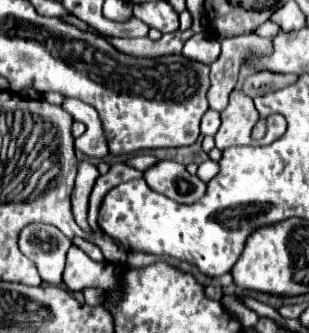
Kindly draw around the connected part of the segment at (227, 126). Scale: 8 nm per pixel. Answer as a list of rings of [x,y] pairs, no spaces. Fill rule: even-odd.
[[[233,89],[229,95],[229,105],[221,111],[221,127],[215,135],[215,147],[225,151],[235,145],[255,145],[251,139],[251,129],[257,119],[259,113],[253,99],[241,89]]]

